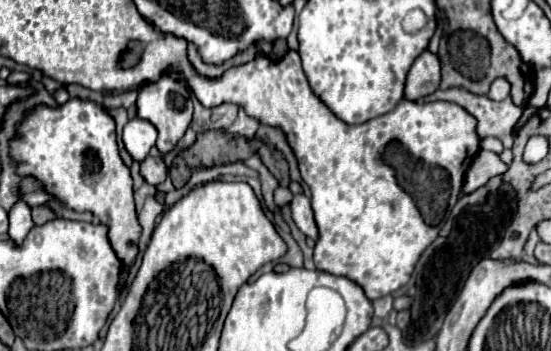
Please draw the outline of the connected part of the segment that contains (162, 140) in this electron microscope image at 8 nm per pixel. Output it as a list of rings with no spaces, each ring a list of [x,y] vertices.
[[[163,75],[159,81],[153,81],[153,83],[147,83],[141,91],[139,91],[139,97],[137,97],[137,117],[139,119],[147,119],[155,125],[155,129],[159,131],[159,137],[157,137],[157,149],[161,153],[167,153],[175,147],[175,143],[183,137],[183,133],[187,131],[189,123],[191,123],[191,115],[193,115],[193,103],[191,103],[191,97],[187,93],[187,89],[171,79],[169,75]]]

